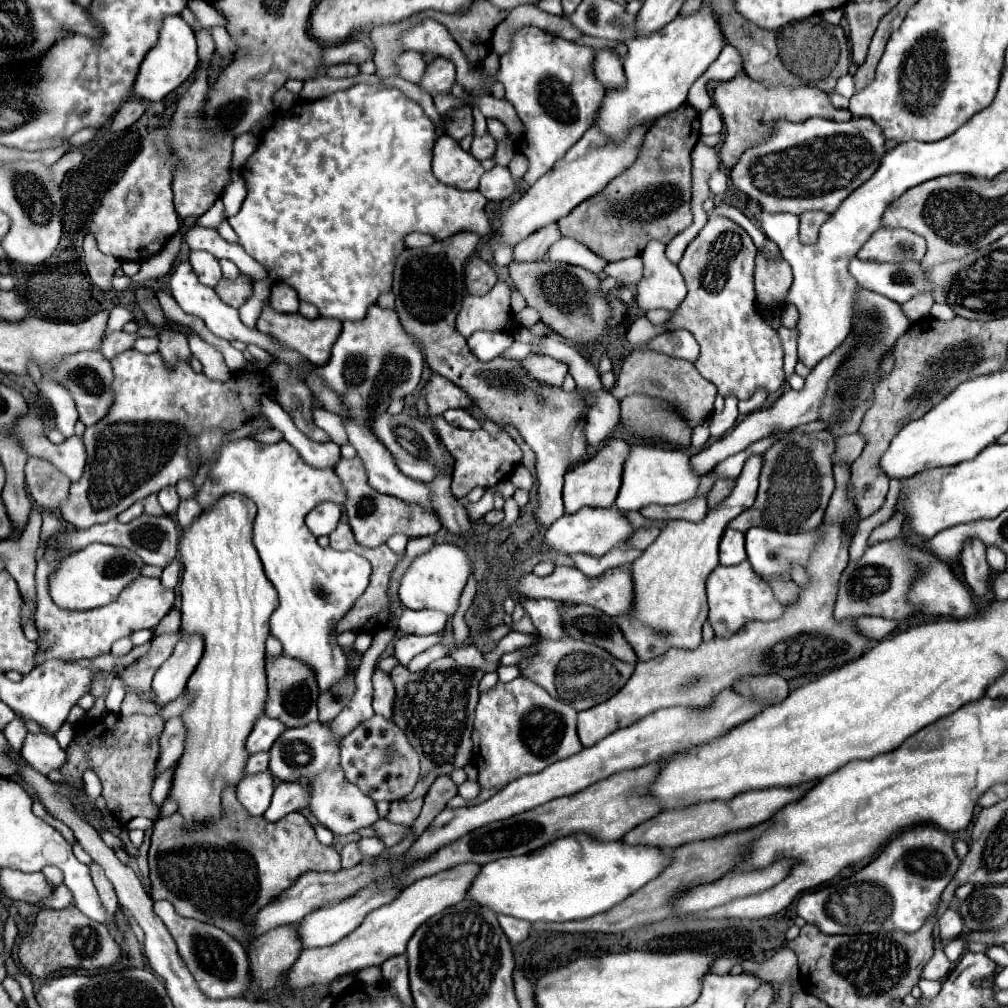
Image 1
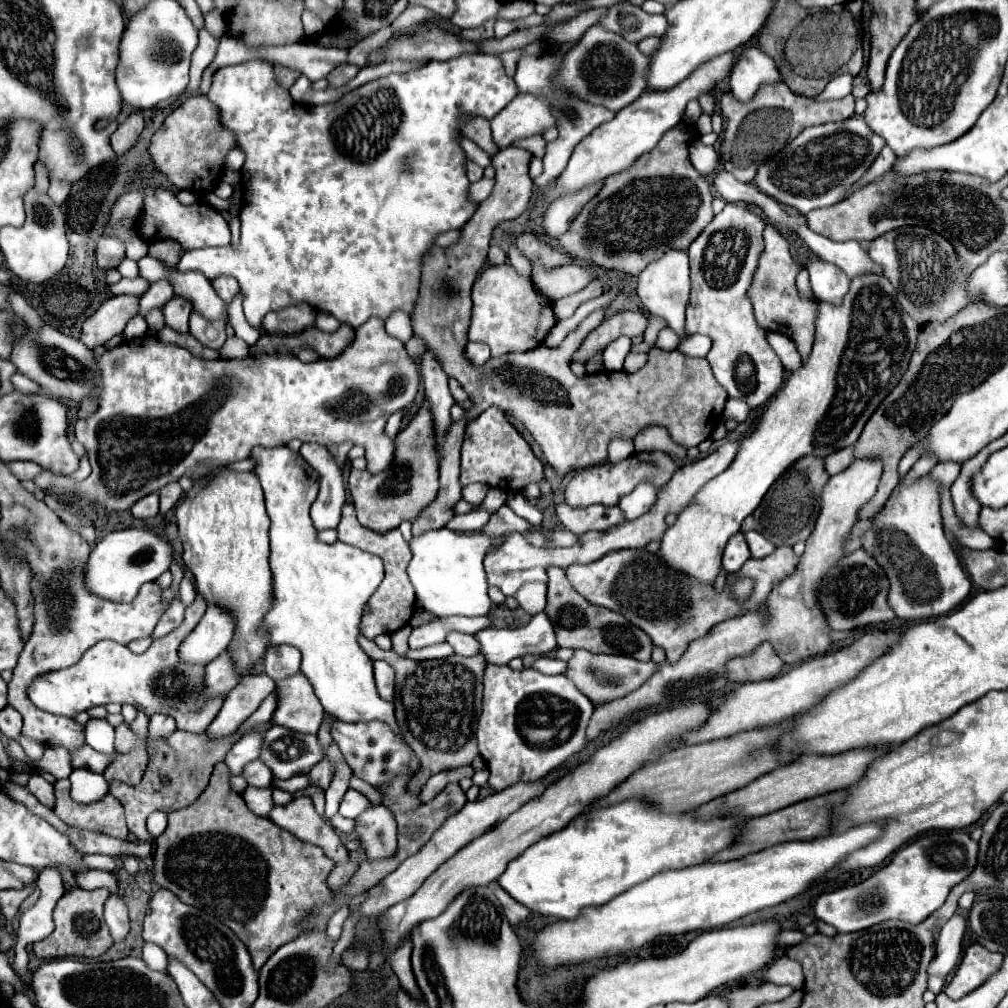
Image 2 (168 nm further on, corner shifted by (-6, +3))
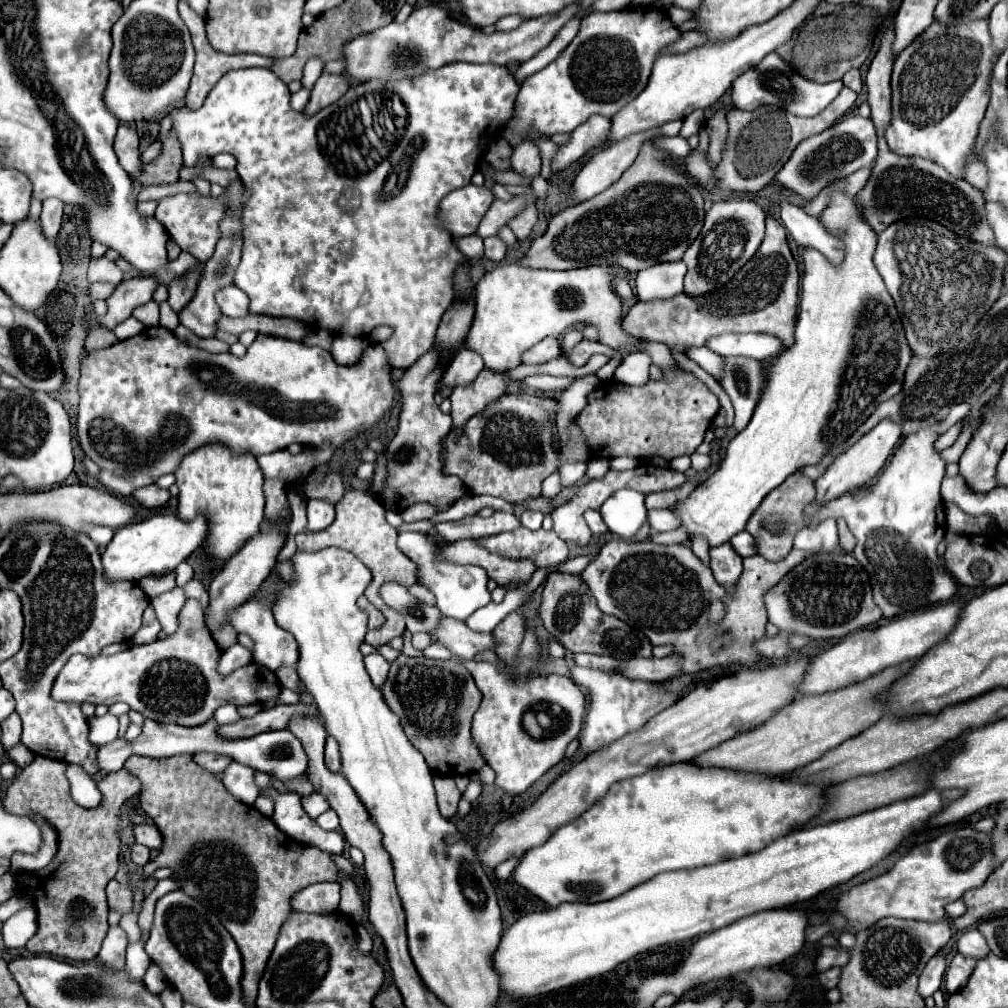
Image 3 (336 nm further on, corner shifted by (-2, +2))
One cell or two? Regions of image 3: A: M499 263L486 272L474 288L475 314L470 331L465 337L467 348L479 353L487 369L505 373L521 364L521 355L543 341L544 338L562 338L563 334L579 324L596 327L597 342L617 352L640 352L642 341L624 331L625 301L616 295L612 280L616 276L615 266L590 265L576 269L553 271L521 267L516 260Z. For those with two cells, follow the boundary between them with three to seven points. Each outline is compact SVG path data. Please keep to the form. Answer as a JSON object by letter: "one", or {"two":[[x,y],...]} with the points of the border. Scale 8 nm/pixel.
{"A":"one"}

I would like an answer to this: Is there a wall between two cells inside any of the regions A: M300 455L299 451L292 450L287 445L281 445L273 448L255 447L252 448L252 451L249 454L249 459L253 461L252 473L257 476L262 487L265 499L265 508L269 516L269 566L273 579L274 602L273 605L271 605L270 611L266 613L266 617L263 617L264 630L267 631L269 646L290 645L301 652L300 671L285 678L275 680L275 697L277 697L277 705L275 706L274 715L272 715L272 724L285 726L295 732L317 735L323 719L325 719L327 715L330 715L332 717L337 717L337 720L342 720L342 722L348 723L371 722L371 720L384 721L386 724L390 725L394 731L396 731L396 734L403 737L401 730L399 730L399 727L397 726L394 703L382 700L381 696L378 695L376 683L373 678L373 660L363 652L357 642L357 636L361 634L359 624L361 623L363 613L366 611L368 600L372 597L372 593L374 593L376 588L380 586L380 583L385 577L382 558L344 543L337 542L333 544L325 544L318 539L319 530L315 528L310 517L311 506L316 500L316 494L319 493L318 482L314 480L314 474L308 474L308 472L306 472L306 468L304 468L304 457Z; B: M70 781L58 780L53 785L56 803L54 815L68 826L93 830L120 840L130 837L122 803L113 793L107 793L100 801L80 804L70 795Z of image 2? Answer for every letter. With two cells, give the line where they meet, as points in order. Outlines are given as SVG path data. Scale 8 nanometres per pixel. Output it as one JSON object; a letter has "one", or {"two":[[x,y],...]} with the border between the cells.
{"A":{"two":[[301,670],[301,673],[313,687],[313,692],[326,715]]},"B":"one"}

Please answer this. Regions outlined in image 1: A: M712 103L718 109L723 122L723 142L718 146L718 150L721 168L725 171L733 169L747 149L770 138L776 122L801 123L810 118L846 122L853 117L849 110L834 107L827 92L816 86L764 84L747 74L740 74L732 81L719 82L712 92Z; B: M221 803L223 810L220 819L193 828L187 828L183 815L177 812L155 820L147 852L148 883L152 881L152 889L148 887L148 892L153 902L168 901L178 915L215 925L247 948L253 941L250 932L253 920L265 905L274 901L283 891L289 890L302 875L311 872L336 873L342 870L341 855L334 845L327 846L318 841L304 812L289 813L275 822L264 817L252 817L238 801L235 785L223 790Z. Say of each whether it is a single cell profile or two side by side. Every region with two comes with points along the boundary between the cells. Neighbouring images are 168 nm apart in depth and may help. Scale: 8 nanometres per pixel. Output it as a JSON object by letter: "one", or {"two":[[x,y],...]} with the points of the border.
{"A":"one","B":"one"}

